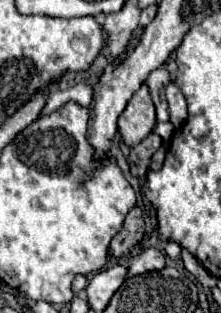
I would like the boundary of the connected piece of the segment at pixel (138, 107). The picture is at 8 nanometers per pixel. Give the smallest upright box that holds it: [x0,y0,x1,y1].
[118,85,156,145]

